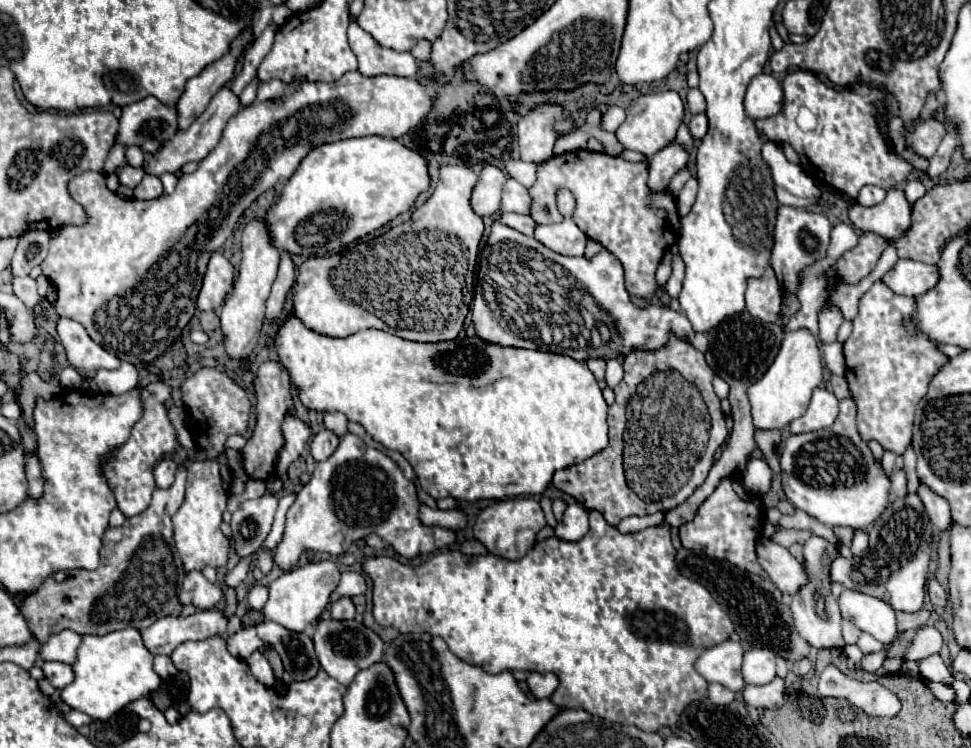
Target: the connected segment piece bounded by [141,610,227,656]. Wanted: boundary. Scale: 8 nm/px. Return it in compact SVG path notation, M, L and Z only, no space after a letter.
M197 610L193 616L167 616L141 632L145 648L157 654L171 654L179 644L189 640L207 640L225 634L227 618L219 610Z

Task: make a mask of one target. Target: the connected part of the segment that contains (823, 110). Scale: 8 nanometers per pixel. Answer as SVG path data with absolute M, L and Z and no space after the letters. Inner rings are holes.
M799 70L787 74L783 80L781 112L777 116L757 120L755 126L775 144L791 144L799 154L803 170L813 180L827 182L849 200L857 200L857 194L863 186L875 184L889 190L905 182L913 170L911 164L887 148L887 142L875 122L875 100L885 102L885 94L881 90L869 88L867 84L855 84L851 92L835 92L833 88L827 88L815 74ZM803 106L817 116L817 126L807 132L795 122L799 108Z

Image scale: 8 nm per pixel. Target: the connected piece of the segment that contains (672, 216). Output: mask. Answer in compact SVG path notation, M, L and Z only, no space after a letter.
M591 150L551 156L537 166L537 180L529 188L529 216L537 224L553 224L563 220L555 200L561 188L569 190L577 202L573 222L587 232L591 240L599 242L621 260L625 268L627 292L633 296L651 298L657 290L655 270L663 254L679 238L679 212L669 192L651 192L647 188L647 164L627 162L623 158Z

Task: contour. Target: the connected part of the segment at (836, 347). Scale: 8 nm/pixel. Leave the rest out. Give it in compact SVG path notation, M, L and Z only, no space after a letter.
M839 342L835 344L821 344L819 348L823 352L825 358L825 366L835 374L835 376L843 376L845 374L845 358L843 358L843 346Z

